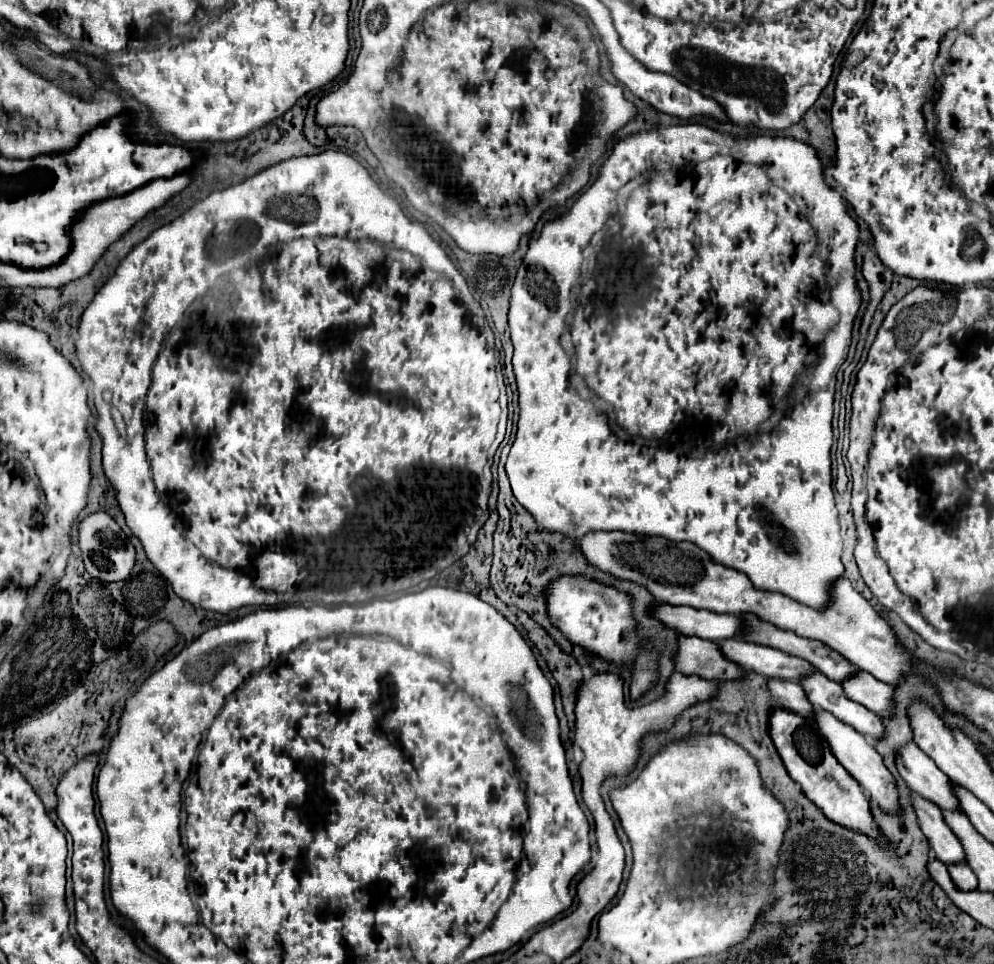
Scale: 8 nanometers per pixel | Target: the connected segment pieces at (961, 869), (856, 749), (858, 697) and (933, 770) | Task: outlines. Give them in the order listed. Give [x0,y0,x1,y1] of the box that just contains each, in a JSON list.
[[948,864,978,892],[816,710,902,814],[842,670,896,718],[896,742,962,812]]

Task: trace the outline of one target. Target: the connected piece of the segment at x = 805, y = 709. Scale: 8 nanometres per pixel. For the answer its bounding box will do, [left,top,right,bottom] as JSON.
[768,680,816,716]

